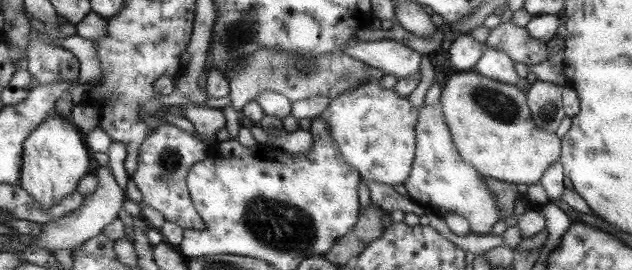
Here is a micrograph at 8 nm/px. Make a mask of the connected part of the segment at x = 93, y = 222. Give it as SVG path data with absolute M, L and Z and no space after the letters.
M98 166L98 171L94 175L99 180L99 187L92 194L85 196L84 202L78 210L72 211L58 220L54 219L43 224L40 234L32 235L35 248L42 248L50 252L52 250L68 250L68 248L73 250L80 247L89 238L98 236L105 226L118 217L118 211L125 199L125 192L116 183L110 166Z

